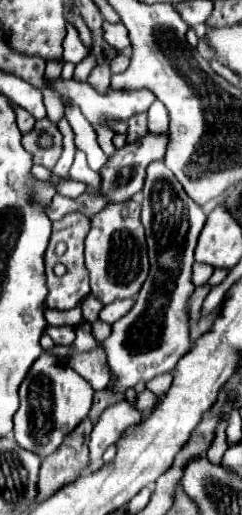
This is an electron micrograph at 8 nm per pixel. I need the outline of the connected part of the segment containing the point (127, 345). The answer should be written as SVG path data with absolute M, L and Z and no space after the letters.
M156 162L156 164L150 164L148 166L148 176L146 176L146 184L144 184L144 198L142 198L142 226L144 226L144 230L146 230L146 242L148 242L148 254L150 254L150 274L148 274L148 278L146 278L146 282L144 282L144 286L142 286L142 290L138 292L138 298L136 298L136 304L134 304L134 308L126 314L126 316L122 316L120 320L116 320L114 324L112 324L112 334L106 338L103 342L98 342L94 339L91 333L91 323L83 322L81 325L78 325L75 329L76 338L73 342L73 345L70 348L65 346L56 345L52 350L48 350L48 352L58 356L65 357L68 353L72 351L83 352L90 351L93 349L93 346L100 346L106 350L106 360L108 360L108 366L114 370L114 374L118 376L118 382L116 382L116 386L110 386L110 388L114 388L116 392L126 392L126 388L130 388L130 386L136 386L136 382L140 382L140 380L144 380L144 382L148 382L148 380L152 380L154 376L158 376L158 374L166 374L166 372L172 372L174 368L176 368L176 364L178 364L178 360L188 352L188 348L190 348L190 336L188 336L188 298L190 298L190 294L194 292L194 284L190 282L190 274L192 274L192 264L194 264L194 248L196 248L196 240L198 240L198 234L200 234L200 230L202 230L202 226L204 226L204 222L206 222L206 216L204 216L204 212L202 212L202 208L184 192L184 188L182 188L182 184L172 176L172 172L168 172L168 168L166 168L166 164L164 162Z

